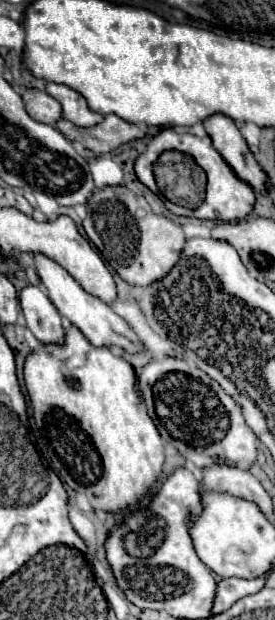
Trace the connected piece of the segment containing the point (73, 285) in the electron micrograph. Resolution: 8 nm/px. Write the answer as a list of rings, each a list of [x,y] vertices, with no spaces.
[[[41,253],[33,255],[33,263],[35,263],[37,275],[39,275],[43,287],[49,293],[51,303],[57,307],[57,311],[61,313],[61,317],[67,319],[67,321],[71,321],[75,327],[79,327],[79,331],[83,331],[83,335],[95,347],[117,345],[117,347],[121,347],[121,349],[125,349],[129,353],[135,353],[135,351],[141,349],[141,343],[139,343],[135,331],[127,325],[127,321],[121,319],[107,303],[103,303],[101,299],[97,299],[91,293],[87,293],[59,263],[55,263],[53,259],[49,259],[49,257],[41,255]]]

